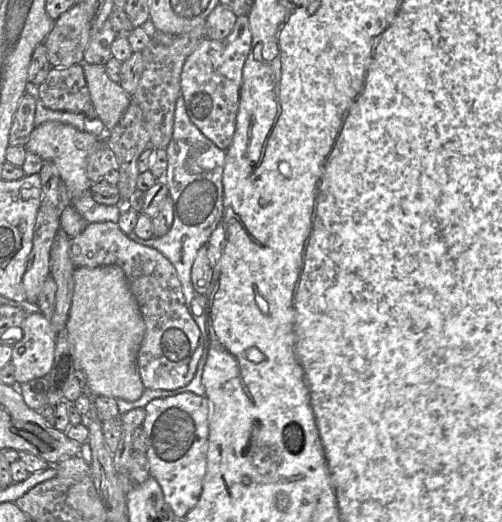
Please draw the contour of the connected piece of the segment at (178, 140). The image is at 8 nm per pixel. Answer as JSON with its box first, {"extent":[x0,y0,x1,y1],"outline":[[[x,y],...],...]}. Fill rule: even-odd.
{"extent":[116,95,226,415],"outline":[[[180,95],[174,112],[173,134],[166,148],[168,167],[165,178],[169,196],[173,202],[173,224],[167,234],[144,240],[135,233],[128,234],[129,238],[141,245],[154,248],[161,252],[176,269],[182,285],[187,309],[199,327],[202,335],[202,355],[195,375],[191,382],[184,387],[174,390],[145,389],[140,399],[134,402],[116,399],[120,415],[136,408],[145,408],[153,399],[175,396],[183,392],[205,395],[202,373],[208,356],[208,331],[206,322],[206,297],[195,291],[191,270],[198,251],[207,246],[209,238],[218,226],[223,214],[223,171],[226,151],[219,149],[191,122],[184,99]]]}

